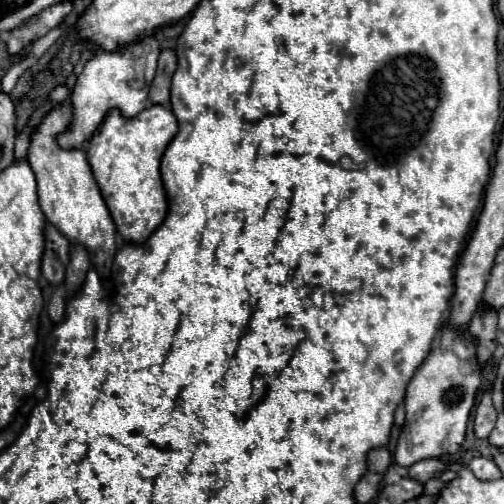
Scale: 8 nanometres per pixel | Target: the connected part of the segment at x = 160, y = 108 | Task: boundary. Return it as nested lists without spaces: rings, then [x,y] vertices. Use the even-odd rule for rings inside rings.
[[[150,105],[130,119],[110,109],[88,143],[90,167],[124,241],[142,245],[166,217],[168,201],[160,179],[160,159],[176,133],[178,121],[164,105]]]

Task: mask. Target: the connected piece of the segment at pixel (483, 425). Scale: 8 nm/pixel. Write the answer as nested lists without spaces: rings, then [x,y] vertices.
[[[484,393],[478,409],[476,409],[476,417],[474,417],[474,435],[476,439],[488,439],[488,435],[492,433],[494,425],[496,425],[496,409],[492,405],[492,395]]]

